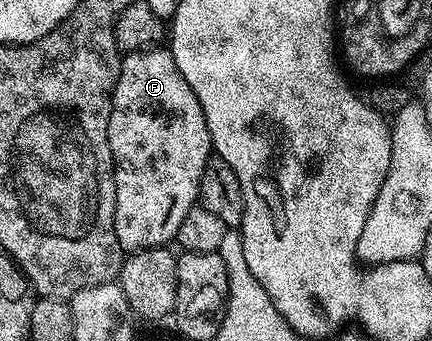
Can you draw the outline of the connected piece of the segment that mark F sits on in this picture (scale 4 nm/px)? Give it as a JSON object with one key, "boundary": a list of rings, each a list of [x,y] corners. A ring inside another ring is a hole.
{"boundary":[[[168,48],[134,50],[122,57],[119,80],[113,86],[113,111],[107,128],[107,136],[111,144],[113,175],[115,176],[115,236],[119,236],[122,251],[152,250],[169,244],[165,242],[172,243],[179,232],[179,224],[183,224],[183,216],[187,216],[187,212],[191,212],[191,208],[198,205],[201,181],[203,180],[203,168],[209,157],[214,153],[213,141],[207,132],[207,120],[203,108],[199,104],[199,96],[195,96],[191,84],[187,84],[187,80],[183,80],[183,72],[179,72],[179,68],[173,59],[172,50]]]}

